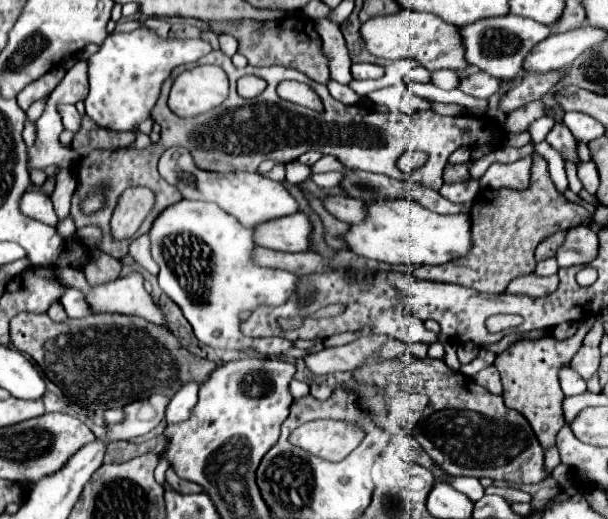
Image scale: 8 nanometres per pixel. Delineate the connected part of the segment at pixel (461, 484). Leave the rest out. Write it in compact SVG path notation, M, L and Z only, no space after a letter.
M441 476L443 482L455 486L455 490L463 492L465 496L469 496L469 500L479 500L483 496L483 486L479 484L477 478L461 478L461 476Z

